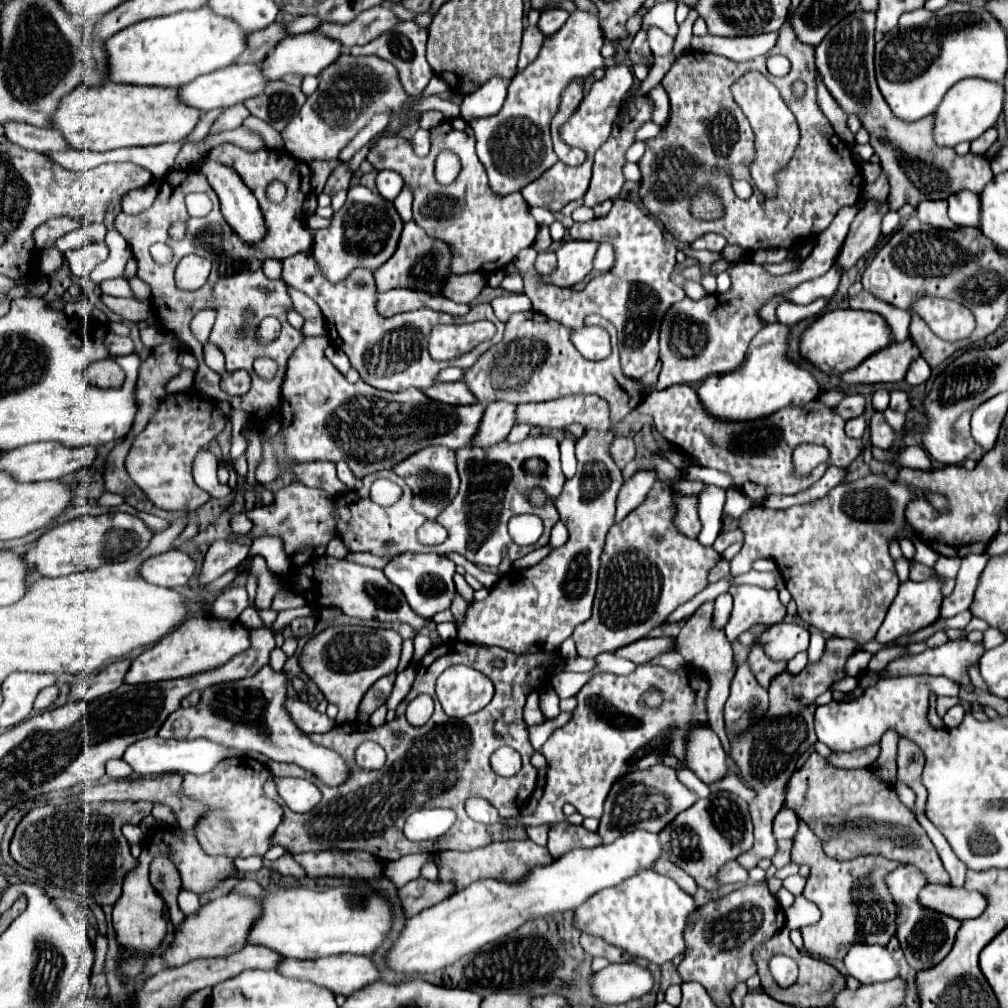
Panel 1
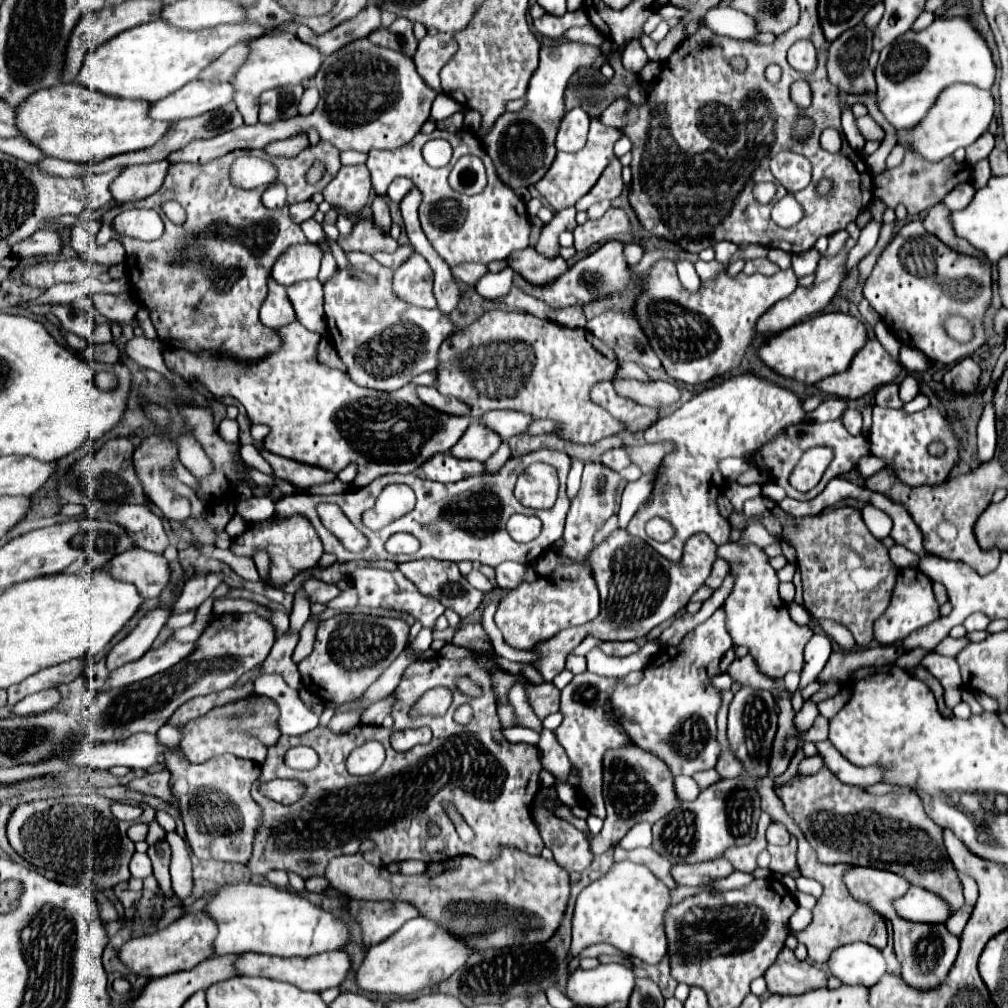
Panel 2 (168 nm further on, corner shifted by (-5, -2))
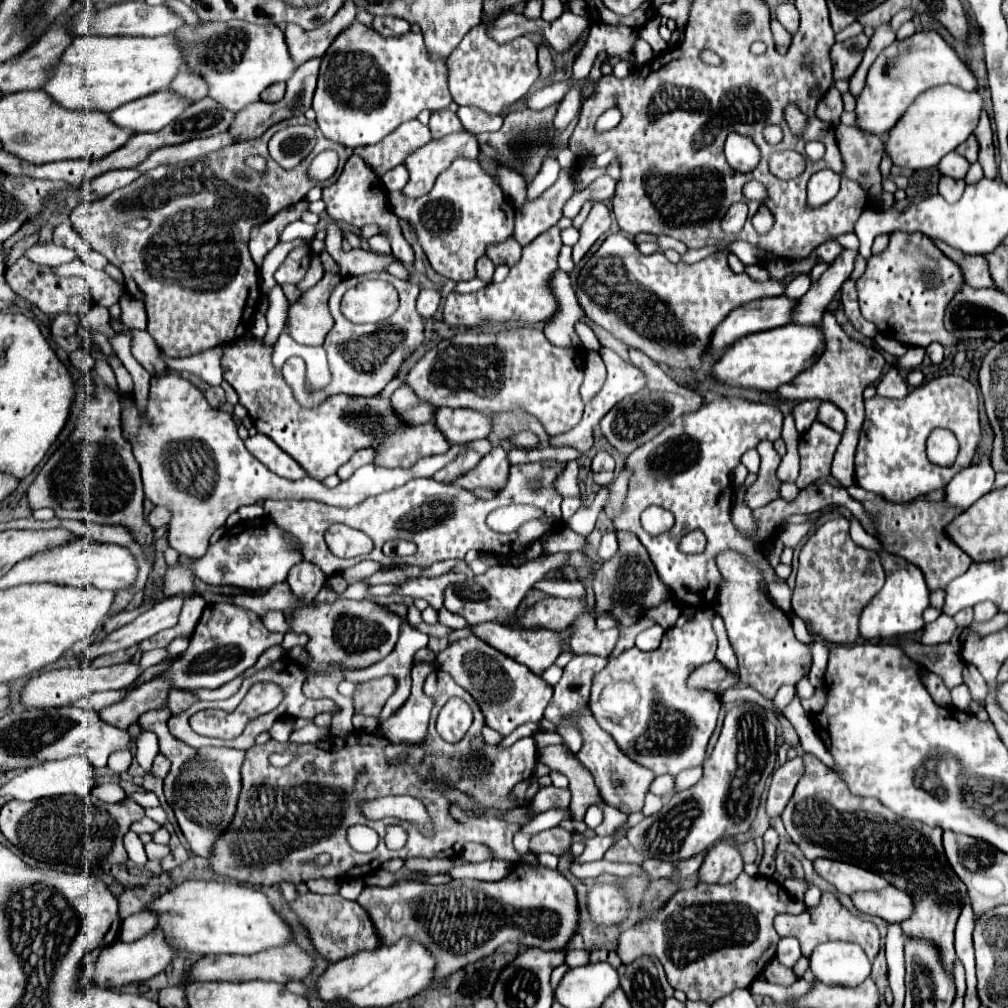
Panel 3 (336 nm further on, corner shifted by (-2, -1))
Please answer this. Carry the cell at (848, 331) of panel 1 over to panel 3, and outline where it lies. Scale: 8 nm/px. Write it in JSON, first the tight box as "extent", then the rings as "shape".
{"extent":[714,323,826,391],"shape":[[[790,323],[788,327],[746,335],[744,339],[740,339],[740,343],[736,343],[736,347],[728,347],[724,357],[714,365],[714,375],[730,385],[776,391],[778,387],[792,383],[792,379],[796,379],[802,371],[812,367],[814,359],[824,349],[826,341],[820,325]]]}

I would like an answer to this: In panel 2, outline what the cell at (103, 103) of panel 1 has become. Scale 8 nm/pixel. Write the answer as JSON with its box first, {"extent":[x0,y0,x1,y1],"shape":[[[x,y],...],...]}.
{"extent":[15,84,169,162],"shape":[[[57,84],[55,88],[43,88],[39,92],[33,92],[19,108],[15,108],[15,122],[19,126],[19,132],[23,138],[27,138],[31,144],[35,144],[45,156],[51,158],[61,158],[61,160],[71,160],[71,162],[101,162],[105,158],[123,154],[123,152],[133,152],[133,150],[143,150],[151,148],[157,140],[163,138],[163,134],[169,130],[169,122],[157,122],[147,116],[149,102],[139,102],[139,100],[123,100],[123,98],[113,98],[105,96],[101,92],[91,92],[89,88],[81,84]]]}

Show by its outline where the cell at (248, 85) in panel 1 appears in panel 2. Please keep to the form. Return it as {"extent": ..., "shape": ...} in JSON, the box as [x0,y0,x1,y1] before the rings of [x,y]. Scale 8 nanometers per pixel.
{"extent":[149,80,233,122],"shape":[[[193,80],[173,92],[171,96],[165,96],[163,100],[155,100],[149,106],[149,116],[153,120],[163,120],[163,122],[179,122],[183,118],[193,118],[201,116],[205,112],[211,112],[215,108],[221,108],[223,104],[233,102],[233,86],[231,82],[205,82],[205,80]]]}

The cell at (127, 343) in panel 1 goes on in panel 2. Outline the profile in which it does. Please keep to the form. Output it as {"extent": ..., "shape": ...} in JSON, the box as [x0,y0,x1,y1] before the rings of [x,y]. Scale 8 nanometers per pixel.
{"extent":[83,344,117,362],"shape":[[[93,344],[83,352],[83,356],[89,362],[117,362],[117,348],[113,344]]]}

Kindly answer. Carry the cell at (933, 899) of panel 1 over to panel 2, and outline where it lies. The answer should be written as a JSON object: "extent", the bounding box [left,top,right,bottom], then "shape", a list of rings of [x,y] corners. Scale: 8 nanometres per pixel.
{"extent":[895,886,951,924],"shape":[[[911,886],[907,894],[895,900],[895,912],[899,912],[899,916],[903,916],[905,920],[927,924],[941,924],[951,916],[945,900],[917,886]]]}

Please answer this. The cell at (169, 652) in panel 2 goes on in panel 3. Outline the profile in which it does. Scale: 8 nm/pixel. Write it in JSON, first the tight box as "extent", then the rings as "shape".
{"extent":[22,663,144,709],"shape":[[[122,663],[122,665],[110,665],[110,667],[66,667],[66,669],[52,669],[46,671],[38,677],[32,677],[26,687],[22,689],[22,703],[34,709],[44,709],[44,707],[64,707],[70,705],[90,693],[96,691],[110,691],[110,689],[124,689],[132,685],[144,669],[138,663]]]}

